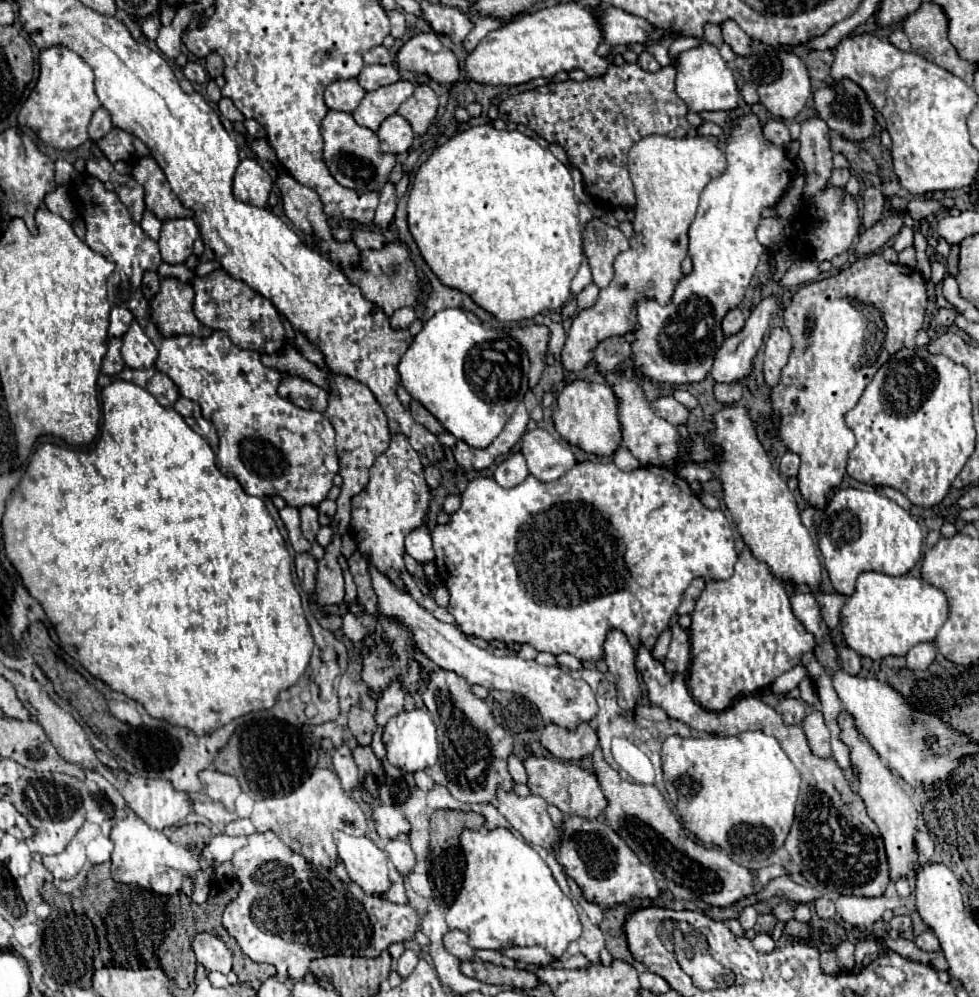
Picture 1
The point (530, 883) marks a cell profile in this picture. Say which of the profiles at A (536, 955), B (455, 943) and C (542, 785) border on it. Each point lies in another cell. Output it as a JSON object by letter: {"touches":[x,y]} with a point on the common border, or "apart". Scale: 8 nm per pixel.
{"A":{"touches":[531,946]},"B":{"touches":[467,935]},"C":"apart"}

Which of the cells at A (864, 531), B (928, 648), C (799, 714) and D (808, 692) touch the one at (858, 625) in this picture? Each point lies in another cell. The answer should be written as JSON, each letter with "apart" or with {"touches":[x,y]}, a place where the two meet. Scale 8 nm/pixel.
{"A":{"touches":[874,571]},"B":{"touches":[919,643]},"C":"apart","D":"apart"}

